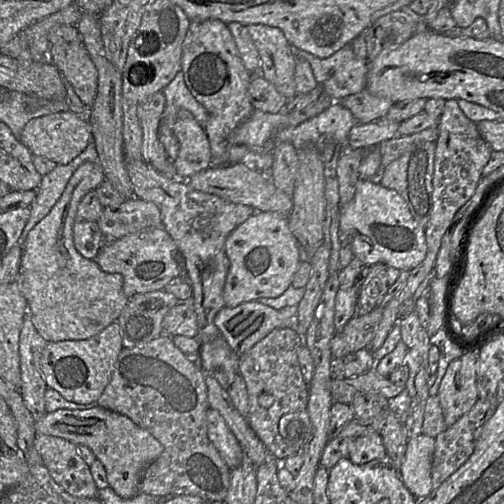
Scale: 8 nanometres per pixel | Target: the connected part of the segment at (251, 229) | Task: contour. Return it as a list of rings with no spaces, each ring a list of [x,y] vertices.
[[[256,212],[238,225],[225,241],[229,260],[223,299],[225,306],[236,307],[260,298],[274,298],[290,286],[300,263],[300,247],[285,215]]]

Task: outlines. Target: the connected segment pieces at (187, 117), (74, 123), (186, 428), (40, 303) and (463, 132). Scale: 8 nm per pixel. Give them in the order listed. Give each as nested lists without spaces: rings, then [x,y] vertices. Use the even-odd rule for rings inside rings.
[[[177,111],[172,131],[179,144],[177,158],[173,161],[176,176],[187,179],[211,166],[211,150],[206,133],[189,112]]]
[[[65,110],[32,118],[26,123],[18,138],[33,156],[43,156],[57,165],[66,165],[91,143],[92,132],[85,113]]]
[[[163,334],[143,346],[123,348],[115,363],[111,378],[96,405],[130,418],[146,429],[162,445],[161,455],[144,470],[139,490],[154,497],[194,495],[206,502],[224,502],[229,486],[231,468],[209,440],[207,435],[207,411],[209,408],[205,373],[190,357],[178,349],[173,336]]]
[[[97,162],[81,165],[67,183],[61,197],[50,212],[35,225],[22,242],[22,256],[17,278],[14,281],[27,301],[28,316],[35,329],[47,342],[66,340],[86,340],[94,337],[119,315],[129,302],[122,290],[123,277],[102,271],[93,259],[86,259],[74,246],[73,226],[78,220],[78,206],[82,198],[91,190],[96,190],[105,181],[104,173]]]
[[[456,99],[446,100],[443,112],[438,117],[438,130],[439,136],[436,140],[432,178],[433,214],[424,227],[427,244],[426,255],[418,266],[409,270],[410,273],[405,285],[396,296],[389,301],[374,338],[365,347],[371,352],[376,351],[376,349],[382,345],[392,326],[398,323],[401,304],[414,295],[420,283],[434,269],[443,236],[453,228],[462,217],[461,215],[454,219],[456,213],[464,207],[474,195],[478,183],[482,178],[482,170],[493,152],[480,135],[477,123],[463,113]]]

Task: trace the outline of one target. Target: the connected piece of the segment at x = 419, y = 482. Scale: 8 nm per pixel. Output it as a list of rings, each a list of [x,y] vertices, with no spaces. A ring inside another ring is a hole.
[[[423,433],[409,437],[403,462],[398,468],[400,477],[413,496],[426,497],[432,491],[432,457],[435,437]]]

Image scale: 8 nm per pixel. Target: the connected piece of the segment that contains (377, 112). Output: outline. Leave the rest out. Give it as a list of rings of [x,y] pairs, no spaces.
[[[361,90],[335,103],[339,103],[347,108],[358,124],[384,119],[388,110],[394,104],[391,100],[373,95],[366,90]]]

